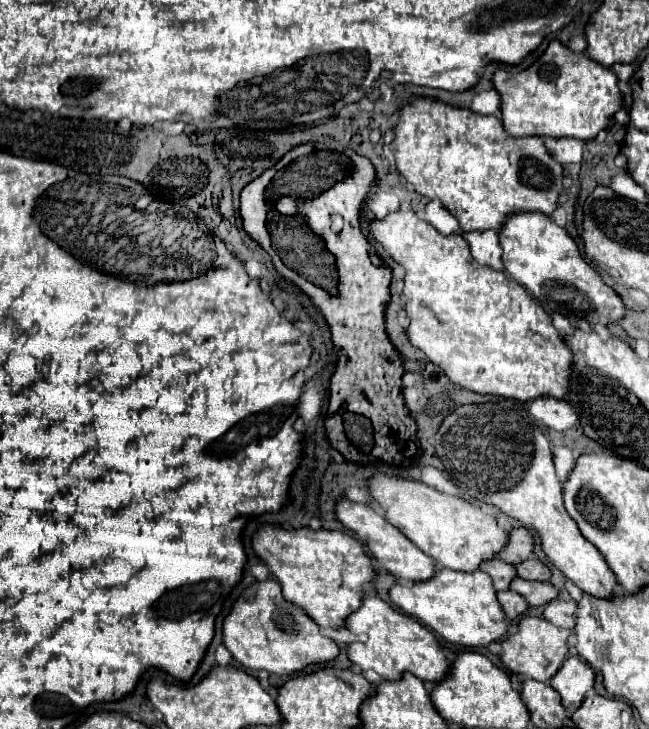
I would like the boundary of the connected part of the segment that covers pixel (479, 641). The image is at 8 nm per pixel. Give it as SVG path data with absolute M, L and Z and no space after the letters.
M438 570L428 582L416 582L414 586L404 586L398 582L390 590L390 598L404 614L418 618L418 622L424 622L424 626L446 642L460 644L464 648L488 646L490 642L498 642L508 634L506 616L496 598L492 578L482 570L476 570L476 574Z

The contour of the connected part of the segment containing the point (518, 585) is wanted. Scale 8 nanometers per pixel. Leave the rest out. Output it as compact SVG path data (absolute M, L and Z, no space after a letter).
M514 578L514 582L510 584L510 590L528 598L530 606L544 606L544 604L556 600L560 594L560 590L556 586L552 586L550 582L528 582L522 578Z

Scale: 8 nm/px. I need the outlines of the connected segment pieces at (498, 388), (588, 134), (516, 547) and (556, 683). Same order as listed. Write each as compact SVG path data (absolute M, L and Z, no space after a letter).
M402 208L388 214L386 222L372 222L370 232L392 256L392 260L406 270L404 294L408 296L406 314L410 318L410 342L420 348L432 364L440 366L456 386L520 402L530 402L540 396L568 400L568 380L574 366L572 350L566 346L564 336L554 328L552 316L530 294L526 294L520 284L510 278L506 280L504 272L476 264L466 240L460 234L444 236L412 210Z
M552 40L546 52L526 70L496 70L494 86L502 96L502 122L508 134L522 136L550 136L550 138L578 138L594 140L600 130L610 126L614 114L622 108L622 94L618 78L610 68L600 66L588 54L576 54L558 40Z
M514 528L510 532L508 546L504 548L504 554L498 554L508 564L520 564L534 556L534 536L528 528Z
M576 656L568 658L558 674L550 680L552 688L562 696L562 704L568 712L576 712L586 694L594 688L594 682L596 672Z

